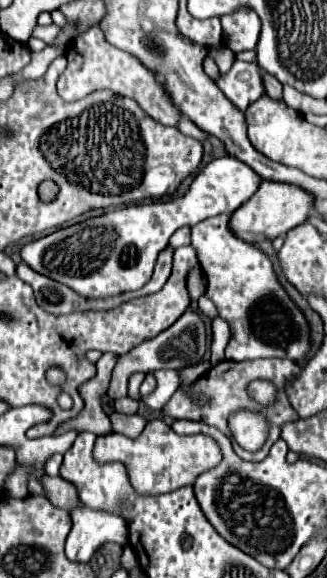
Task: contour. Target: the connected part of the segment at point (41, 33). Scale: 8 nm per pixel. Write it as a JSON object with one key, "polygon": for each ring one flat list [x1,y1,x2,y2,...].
{"polygon":[[55,23,49,25,49,27,41,27,41,25,37,25,35,31,33,31,33,35,39,37,39,39,43,39,47,45,53,45,59,33,61,33,61,29,59,29]]}

